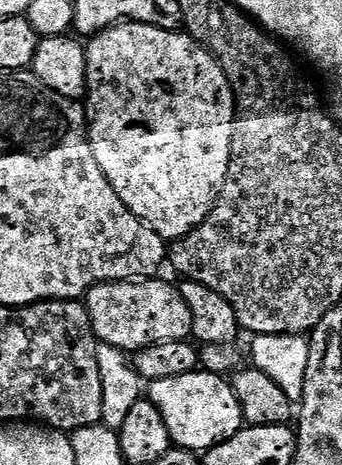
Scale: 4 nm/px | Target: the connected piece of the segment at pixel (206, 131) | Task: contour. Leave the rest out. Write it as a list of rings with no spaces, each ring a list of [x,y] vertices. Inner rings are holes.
[[[127,21],[100,31],[92,39],[93,47],[90,45],[87,50],[89,73],[95,76],[95,86],[97,82],[97,95],[93,98],[94,114],[93,110],[91,114],[93,151],[118,196],[138,218],[149,223],[166,240],[180,240],[188,236],[196,226],[202,226],[209,219],[209,213],[218,205],[230,181],[229,161],[233,158],[233,124],[237,120],[237,106],[239,110],[239,100],[237,102],[233,96],[233,86],[225,75],[226,67],[218,61],[213,51],[202,45],[200,41],[197,43],[195,39],[188,38],[185,34],[176,34],[177,32],[173,28],[152,26],[149,22]]]

